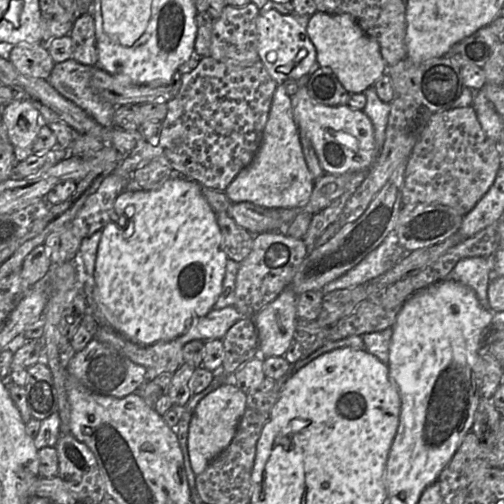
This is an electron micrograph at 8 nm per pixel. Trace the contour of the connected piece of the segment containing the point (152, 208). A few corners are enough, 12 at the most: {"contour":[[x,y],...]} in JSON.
{"contour":[[200,185],[124,190],[102,229],[98,307],[169,342],[222,292]]}

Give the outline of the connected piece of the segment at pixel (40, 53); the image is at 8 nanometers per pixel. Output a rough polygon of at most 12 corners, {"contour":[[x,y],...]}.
{"contour":[[19,44],[9,61],[27,77],[48,79],[55,62],[45,44]]}

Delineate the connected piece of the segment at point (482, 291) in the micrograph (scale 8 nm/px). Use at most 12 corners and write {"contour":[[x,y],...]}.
{"contour":[[493,258],[459,260],[450,278],[467,286],[490,309]]}

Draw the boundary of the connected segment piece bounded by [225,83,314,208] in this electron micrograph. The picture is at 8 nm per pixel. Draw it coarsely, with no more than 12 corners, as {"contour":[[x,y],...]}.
{"contour":[[278,84],[231,203],[297,208],[314,178],[291,99]]}

